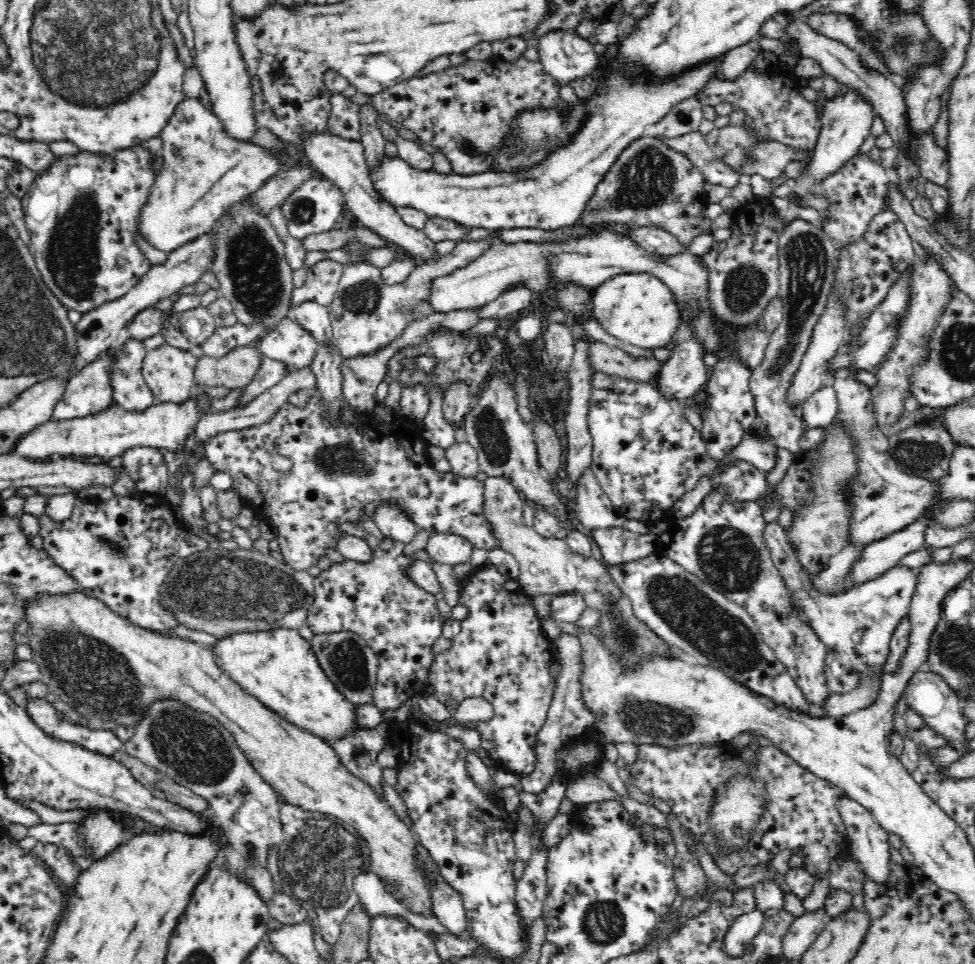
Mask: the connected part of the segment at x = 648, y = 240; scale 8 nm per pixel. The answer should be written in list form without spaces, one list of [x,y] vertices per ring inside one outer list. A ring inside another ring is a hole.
[[[654,225],[628,227],[626,228],[626,236],[651,253],[675,255],[686,252],[686,246],[680,244],[673,233],[666,232],[666,230]]]

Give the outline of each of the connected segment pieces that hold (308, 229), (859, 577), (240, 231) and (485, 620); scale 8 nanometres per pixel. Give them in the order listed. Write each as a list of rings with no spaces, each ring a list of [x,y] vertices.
[[[312,176],[290,192],[290,196],[280,204],[287,222],[288,234],[304,240],[306,236],[330,232],[334,223],[341,218],[342,209],[346,207],[341,190],[328,178]]]
[[[916,522],[904,531],[888,536],[886,539],[867,544],[862,558],[854,564],[850,572],[848,585],[854,586],[877,577],[892,568],[910,552],[924,548],[925,522]]]
[[[251,196],[232,203],[215,220],[209,232],[213,238],[210,269],[217,277],[219,296],[233,306],[237,322],[246,326],[262,326],[261,337],[264,337],[292,315],[292,296],[296,286],[284,241]]]
[[[489,562],[482,568],[464,577],[459,582],[459,604],[468,608],[467,616],[461,620],[461,631],[451,638],[452,644],[447,651],[434,657],[430,668],[427,695],[433,695],[448,710],[458,708],[468,697],[484,697],[494,706],[494,718],[488,722],[476,722],[480,733],[481,747],[493,760],[494,768],[521,775],[532,772],[536,757],[534,745],[536,733],[547,717],[554,692],[554,679],[548,667],[554,658],[554,646],[542,629],[541,619],[532,605],[532,599],[518,580],[507,577],[498,571],[496,563]]]

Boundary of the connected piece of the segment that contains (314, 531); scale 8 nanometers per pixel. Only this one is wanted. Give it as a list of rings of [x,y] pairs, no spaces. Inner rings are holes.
[[[320,390],[311,392],[310,400],[304,408],[299,408],[290,402],[283,403],[280,409],[274,413],[274,416],[270,417],[270,420],[260,424],[258,426],[252,426],[252,428],[244,428],[242,430],[230,430],[229,432],[224,432],[216,438],[212,438],[208,444],[206,444],[206,456],[207,460],[213,464],[217,471],[224,472],[232,476],[233,489],[239,495],[241,500],[252,509],[260,518],[266,520],[266,522],[277,530],[277,539],[279,543],[280,552],[284,558],[283,562],[294,567],[294,569],[299,571],[310,570],[312,566],[318,566],[318,562],[328,556],[330,550],[338,550],[338,540],[342,536],[346,536],[346,532],[340,530],[340,524],[361,524],[364,518],[373,518],[376,514],[376,510],[384,504],[391,504],[395,506],[394,512],[396,510],[401,510],[405,512],[412,522],[417,524],[420,530],[425,530],[433,533],[450,533],[463,538],[466,538],[474,548],[484,548],[488,550],[490,547],[498,547],[498,543],[494,541],[492,533],[490,533],[490,527],[488,527],[481,513],[483,505],[483,482],[477,480],[476,477],[462,477],[457,476],[452,473],[436,472],[432,468],[432,464],[428,464],[430,460],[426,458],[428,456],[428,446],[430,446],[428,440],[424,437],[424,430],[420,428],[419,422],[410,420],[407,416],[394,416],[392,420],[382,420],[382,416],[378,418],[378,414],[366,414],[366,412],[358,412],[343,394],[342,404],[340,404],[340,410],[329,410],[327,404],[325,404],[325,398]],[[282,458],[290,458],[296,462],[294,468],[286,468],[286,472],[278,472],[274,470],[274,460],[282,460]]]

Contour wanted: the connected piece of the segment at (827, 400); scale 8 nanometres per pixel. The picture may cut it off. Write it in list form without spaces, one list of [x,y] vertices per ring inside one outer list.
[[[831,384],[824,385],[824,388],[820,388],[817,392],[812,393],[810,398],[806,398],[801,407],[805,430],[828,427],[834,423],[839,412],[835,388]]]

